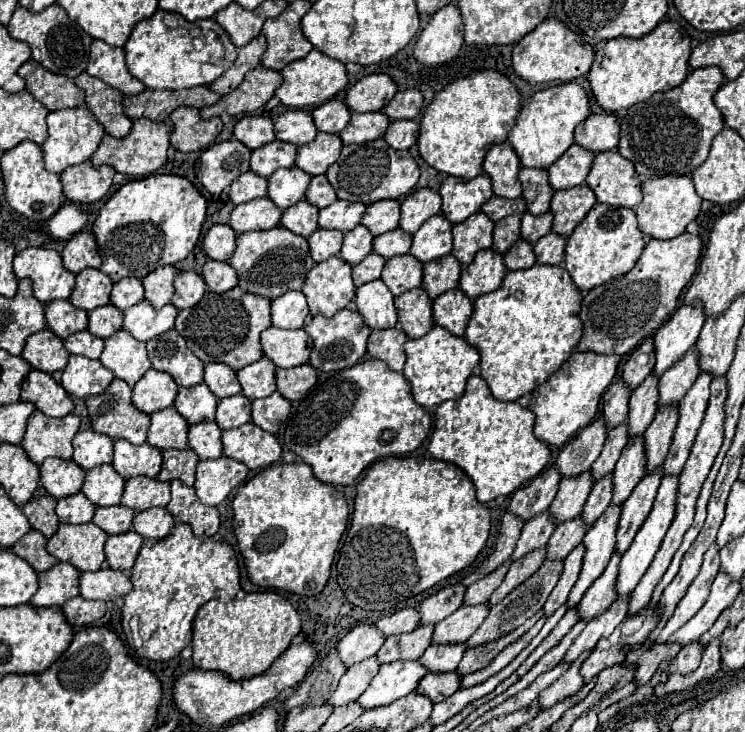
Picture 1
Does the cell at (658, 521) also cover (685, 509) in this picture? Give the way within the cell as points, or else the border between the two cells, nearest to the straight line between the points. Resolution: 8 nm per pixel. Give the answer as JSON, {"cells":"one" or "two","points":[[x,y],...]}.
{"cells":"two","points":[[645,574],[657,550],[661,547],[661,542],[663,542],[665,534],[673,521],[679,483],[678,477]]}

